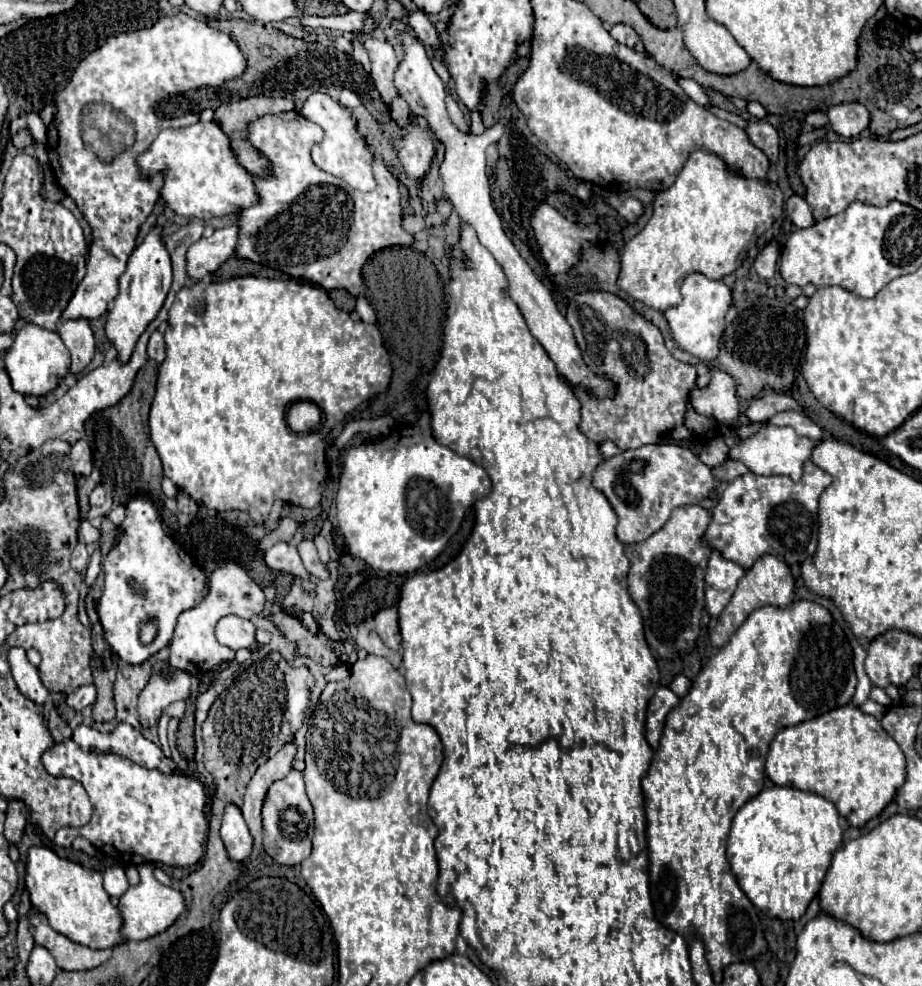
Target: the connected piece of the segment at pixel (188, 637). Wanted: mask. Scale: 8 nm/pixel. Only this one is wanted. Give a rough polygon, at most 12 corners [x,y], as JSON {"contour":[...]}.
{"contour":[[240,565],[208,577],[208,595],[182,611],[170,665],[192,675],[232,661],[214,627],[224,615],[250,620],[262,587]]}

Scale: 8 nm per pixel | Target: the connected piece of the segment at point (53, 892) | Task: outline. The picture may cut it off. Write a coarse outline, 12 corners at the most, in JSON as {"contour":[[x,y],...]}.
{"contour":[[28,849],[32,907],[92,949],[124,941],[100,871]]}

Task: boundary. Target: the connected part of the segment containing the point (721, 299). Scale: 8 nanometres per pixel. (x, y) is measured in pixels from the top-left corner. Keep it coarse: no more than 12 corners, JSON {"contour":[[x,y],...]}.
{"contour":[[692,273],[668,319],[676,345],[718,357],[732,291]]}

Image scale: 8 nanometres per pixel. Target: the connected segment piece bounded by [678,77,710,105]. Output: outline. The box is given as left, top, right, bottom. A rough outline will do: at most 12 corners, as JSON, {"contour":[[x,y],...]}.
{"contour":[[678,79],[678,85],[698,105],[708,105],[710,99],[694,79]]}

